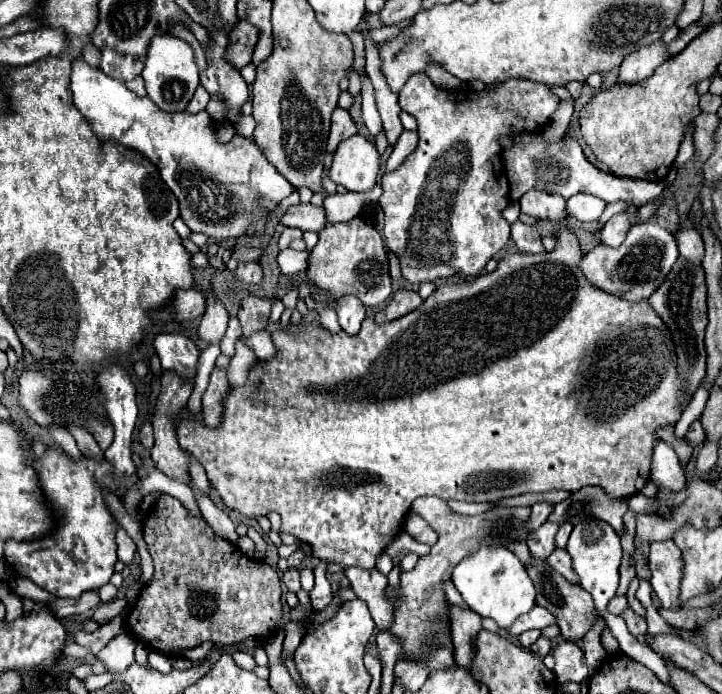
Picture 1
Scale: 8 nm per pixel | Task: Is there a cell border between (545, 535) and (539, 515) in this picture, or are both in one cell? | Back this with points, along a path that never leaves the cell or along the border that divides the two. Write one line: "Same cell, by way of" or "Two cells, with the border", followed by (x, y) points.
Two cells, with the border (529, 531), (534, 531), (535, 529), (537, 529), (537, 527), (540, 527), (543, 523), (546, 523), (548, 520)

